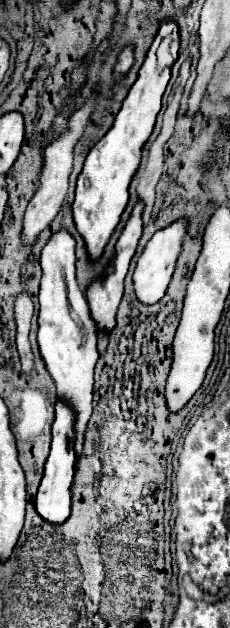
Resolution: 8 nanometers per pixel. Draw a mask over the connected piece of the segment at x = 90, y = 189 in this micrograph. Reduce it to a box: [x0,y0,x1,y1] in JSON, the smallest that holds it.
[72,20,180,258]

